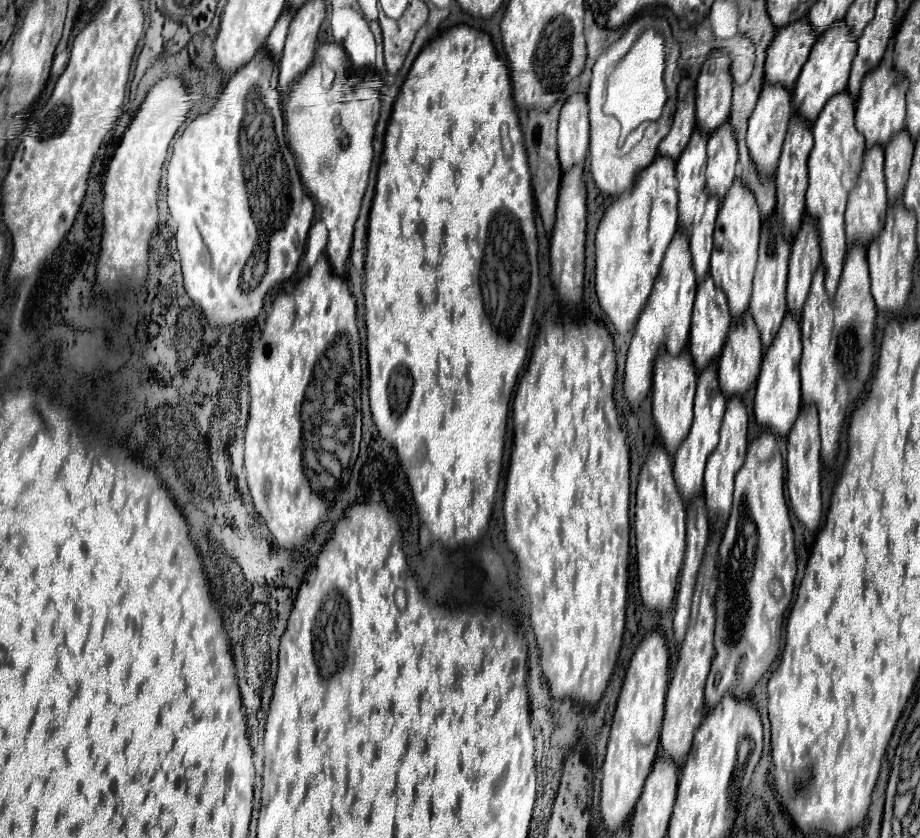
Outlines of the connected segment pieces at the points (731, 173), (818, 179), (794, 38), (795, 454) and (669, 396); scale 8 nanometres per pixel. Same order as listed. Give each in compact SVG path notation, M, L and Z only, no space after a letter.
M724 122L708 138L708 168L706 168L706 188L720 200L734 182L736 162L738 162L736 136L732 132L732 126Z
M840 92L832 96L820 116L812 126L814 134L814 148L808 158L808 192L806 192L806 214L816 218L816 226L820 230L820 246L822 246L822 262L826 268L826 292L834 296L842 264L846 256L846 238L844 238L844 210L846 198L856 182L860 172L862 154L866 150L864 136L860 136L854 128L854 100L848 92Z
M806 18L796 20L784 28L780 28L768 46L766 56L766 82L782 84L792 90L794 82L810 54L810 48L816 42L816 32Z
M802 406L790 434L788 434L788 498L796 518L810 530L818 530L822 520L822 496L820 496L820 436L816 406Z
M664 348L658 352L654 360L654 378L652 378L652 414L666 450L674 456L676 448L684 440L692 424L692 400L696 390L696 368L692 368L692 356L688 356L688 348L680 354L672 356Z

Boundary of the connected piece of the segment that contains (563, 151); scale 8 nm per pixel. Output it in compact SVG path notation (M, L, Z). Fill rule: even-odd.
M578 92L564 102L558 118L558 158L562 170L568 170L572 164L582 164L586 154L588 154L588 106L586 96Z

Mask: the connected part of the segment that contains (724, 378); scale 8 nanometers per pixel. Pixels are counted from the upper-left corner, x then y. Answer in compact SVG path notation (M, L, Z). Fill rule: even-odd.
M750 312L740 316L740 324L732 324L728 344L718 360L718 380L726 396L744 394L758 378L762 362L760 332Z

